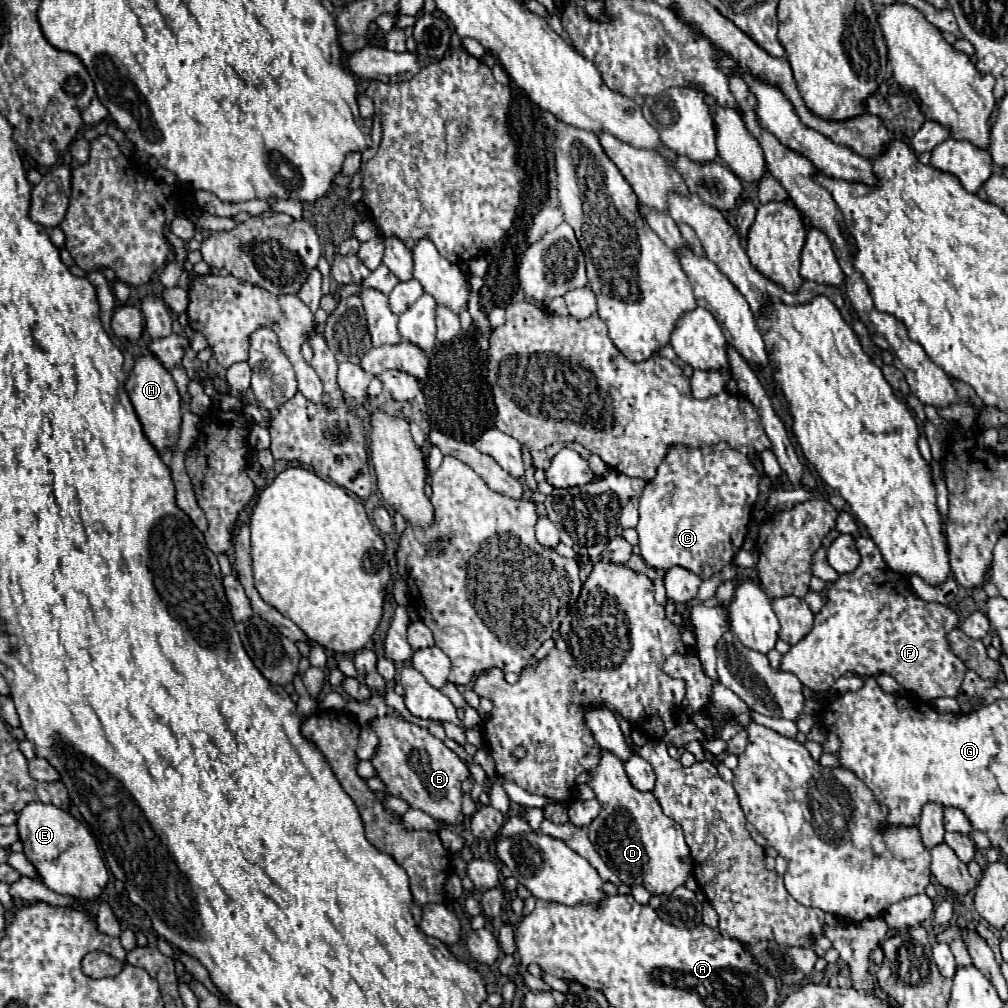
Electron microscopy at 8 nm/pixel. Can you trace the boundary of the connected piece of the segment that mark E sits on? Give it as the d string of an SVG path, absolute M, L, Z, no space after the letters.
M29 803L17 819L17 829L25 847L23 853L37 869L39 881L43 885L59 895L73 899L89 901L101 895L109 881L109 871L103 863L93 835L73 815L55 805Z

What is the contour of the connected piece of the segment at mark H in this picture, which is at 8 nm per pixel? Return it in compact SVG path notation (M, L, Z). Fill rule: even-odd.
M145 353L135 361L135 367L127 379L127 393L129 399L141 419L143 431L147 439L155 445L157 451L167 451L173 449L177 439L179 439L179 427L181 427L181 399L177 385L171 377L171 373L163 367L163 363L153 355Z

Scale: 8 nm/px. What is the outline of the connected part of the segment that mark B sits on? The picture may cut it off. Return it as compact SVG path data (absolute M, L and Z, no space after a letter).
M395 713L383 719L375 717L371 721L371 727L375 727L381 739L371 763L387 785L387 793L403 797L413 809L421 809L445 825L461 823L461 783L469 779L467 763L461 761L455 751L433 737L427 729L417 727Z

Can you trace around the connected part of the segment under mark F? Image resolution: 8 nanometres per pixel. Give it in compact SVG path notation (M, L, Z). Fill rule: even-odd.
M861 535L855 541L861 553L861 565L853 573L841 575L839 581L829 585L825 607L815 615L815 627L799 643L791 645L791 649L781 657L779 669L797 675L799 681L811 691L829 691L845 671L851 671L861 677L877 677L877 673L887 673L897 679L903 689L915 691L925 701L955 697L967 667L949 649L945 633L957 627L959 615L941 603L927 603L917 599L909 589L907 577L885 567L877 545L869 537Z

